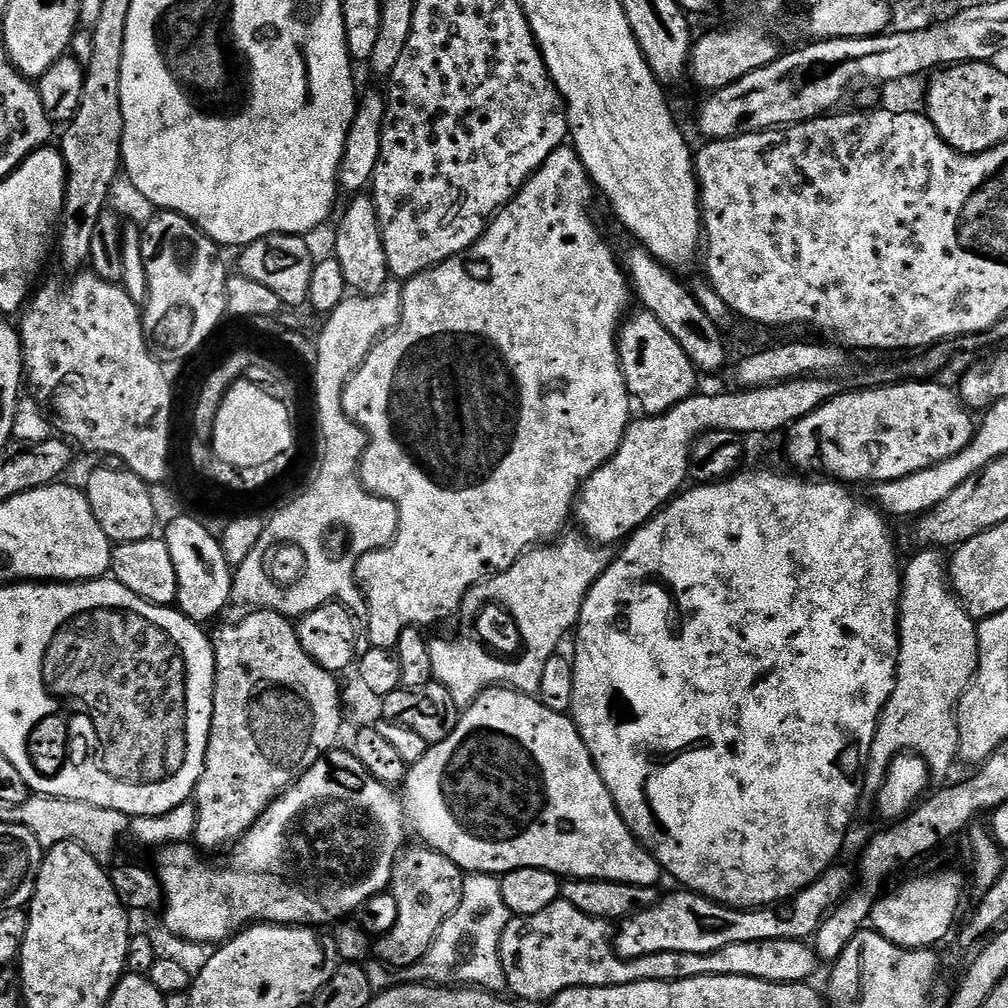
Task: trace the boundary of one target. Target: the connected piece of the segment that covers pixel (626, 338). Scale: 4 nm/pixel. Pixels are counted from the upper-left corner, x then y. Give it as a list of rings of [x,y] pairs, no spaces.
[[[643,310],[634,312],[623,321],[618,332],[620,369],[629,397],[639,407],[641,404],[647,415],[660,416],[697,391],[698,369],[690,358],[686,358],[682,346],[674,342],[674,338],[666,331],[666,326],[662,326],[654,314]]]

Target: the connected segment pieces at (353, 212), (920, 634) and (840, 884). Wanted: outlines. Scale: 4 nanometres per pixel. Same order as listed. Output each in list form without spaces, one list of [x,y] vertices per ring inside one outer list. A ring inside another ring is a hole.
[[[356,194],[351,197],[348,209],[336,228],[335,260],[342,268],[347,287],[353,293],[362,296],[377,296],[390,282],[386,246],[382,242],[380,219],[376,201],[368,194]]]
[[[920,550],[916,557],[907,565],[906,563],[902,568],[902,579],[900,581],[900,661],[896,663],[896,668],[912,668],[912,676],[908,680],[908,674],[902,674],[904,680],[904,688],[898,686],[898,692],[892,692],[890,694],[890,706],[884,707],[884,713],[880,715],[880,721],[876,723],[876,737],[872,743],[872,749],[868,755],[868,766],[866,769],[866,776],[869,781],[876,780],[875,782],[883,781],[884,773],[888,771],[888,765],[901,754],[915,754],[923,758],[928,763],[929,773],[933,777],[944,776],[952,768],[952,763],[957,763],[960,755],[960,739],[958,738],[958,726],[956,725],[956,706],[960,702],[960,696],[968,688],[968,683],[974,678],[976,668],[980,664],[979,656],[979,640],[978,640],[978,628],[977,621],[972,619],[972,615],[965,610],[964,605],[960,603],[960,600],[956,596],[956,593],[952,591],[950,587],[950,581],[946,575],[946,560],[939,551],[936,550]]]
[[[833,866],[828,871],[823,872],[818,880],[813,882],[809,888],[803,890],[786,900],[782,904],[775,906],[765,906],[762,908],[731,908],[725,904],[714,902],[705,896],[699,896],[697,892],[687,890],[676,890],[661,895],[657,904],[650,906],[641,912],[635,912],[632,916],[625,917],[619,921],[614,932],[614,943],[616,953],[624,960],[637,960],[650,954],[662,954],[663,952],[673,952],[674,954],[710,954],[714,950],[722,950],[722,946],[734,945],[737,942],[770,942],[771,940],[802,940],[807,941],[815,937],[820,924],[828,916],[829,912],[852,891],[854,887],[854,872],[848,868]]]

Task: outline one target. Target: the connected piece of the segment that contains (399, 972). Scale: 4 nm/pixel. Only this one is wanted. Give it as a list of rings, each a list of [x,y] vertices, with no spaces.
[[[473,872],[465,875],[464,889],[462,890],[462,902],[450,918],[438,930],[430,950],[418,962],[414,962],[405,968],[392,970],[380,970],[384,972],[371,973],[373,985],[387,990],[393,985],[407,986],[410,984],[427,984],[429,986],[471,986],[482,988],[485,992],[504,994],[508,992],[506,974],[502,970],[502,958],[500,957],[500,939],[506,930],[508,921],[512,919],[513,913],[509,910],[502,898],[501,877],[491,872]]]

